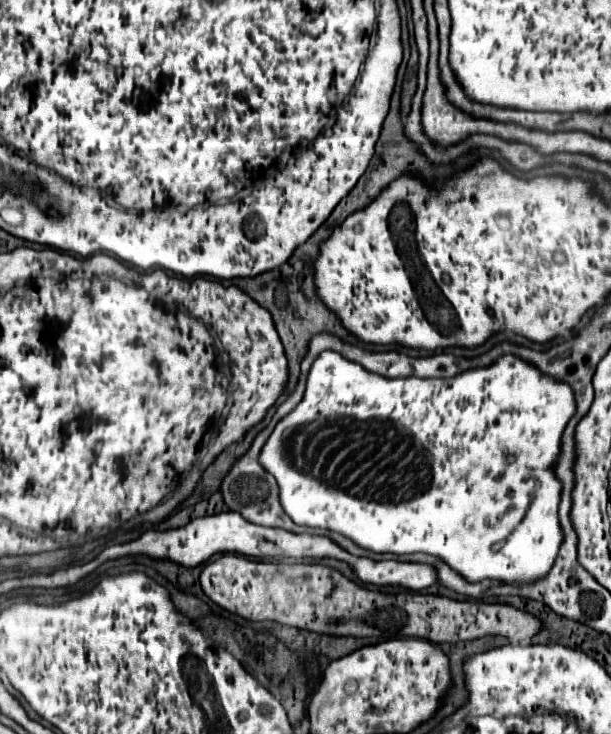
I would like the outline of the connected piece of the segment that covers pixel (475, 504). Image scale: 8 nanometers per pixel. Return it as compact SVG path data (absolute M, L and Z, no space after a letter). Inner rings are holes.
M323 352L315 360L309 372L303 400L289 416L285 416L275 426L271 438L267 440L267 444L263 446L259 454L259 462L263 462L263 468L267 472L275 474L279 482L279 490L281 490L281 506L291 516L291 520L297 524L313 526L313 528L329 528L373 552L393 552L393 554L427 552L427 554L439 556L441 560L449 562L453 570L463 574L469 582L481 582L489 578L489 580L499 580L503 584L527 584L527 582L535 582L535 578L543 578L543 574L551 570L551 562L555 562L555 554L563 542L563 530L557 518L561 486L553 470L555 470L555 458L559 456L561 434L573 414L575 414L575 398L569 386L563 386L561 382L551 382L551 378L547 378L535 366L511 354L499 358L489 368L467 370L447 380L441 380L441 378L421 380L417 376L387 380L379 374L367 372L363 366L355 362L343 360L343 356L335 352ZM359 424L363 426L361 428L363 434L369 432L373 436L357 436Z

